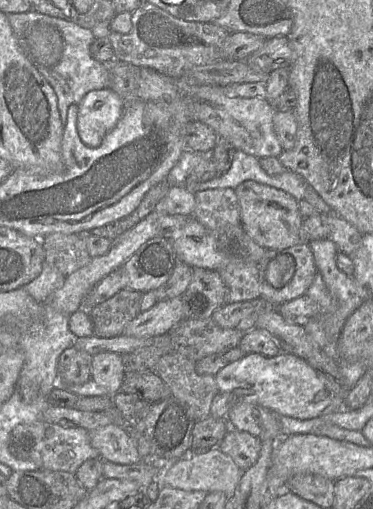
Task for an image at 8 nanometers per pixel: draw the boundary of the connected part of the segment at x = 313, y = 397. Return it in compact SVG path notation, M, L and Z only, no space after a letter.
M281 352L274 357L266 357L257 353L247 354L241 360L227 364L215 376L215 379L219 392L233 393L237 396L238 401L260 405L275 415L309 420L323 415L332 403L331 394L326 389L318 371L304 359L290 353Z

